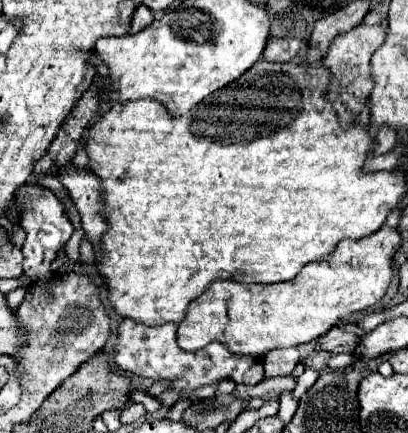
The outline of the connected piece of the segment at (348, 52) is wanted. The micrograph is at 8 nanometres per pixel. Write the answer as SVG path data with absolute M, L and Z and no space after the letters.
M358 24L356 28L336 36L328 48L328 54L324 56L324 64L332 72L328 96L330 96L332 106L338 112L344 126L348 126L350 122L354 122L360 116L364 102L368 100L368 96L374 88L374 80L370 74L370 58L372 58L374 50L384 42L384 38L386 38L386 26L384 24L376 24L376 26Z

